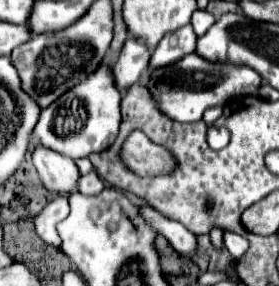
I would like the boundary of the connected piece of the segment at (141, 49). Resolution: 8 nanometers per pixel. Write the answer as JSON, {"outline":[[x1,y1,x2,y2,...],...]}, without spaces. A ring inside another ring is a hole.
{"outline":[[128,37,118,61,114,63,114,79,116,79,116,87,118,89,126,89,130,85,134,85,142,73,148,69,150,63,150,55,152,51,148,49,148,45,136,37]]}

